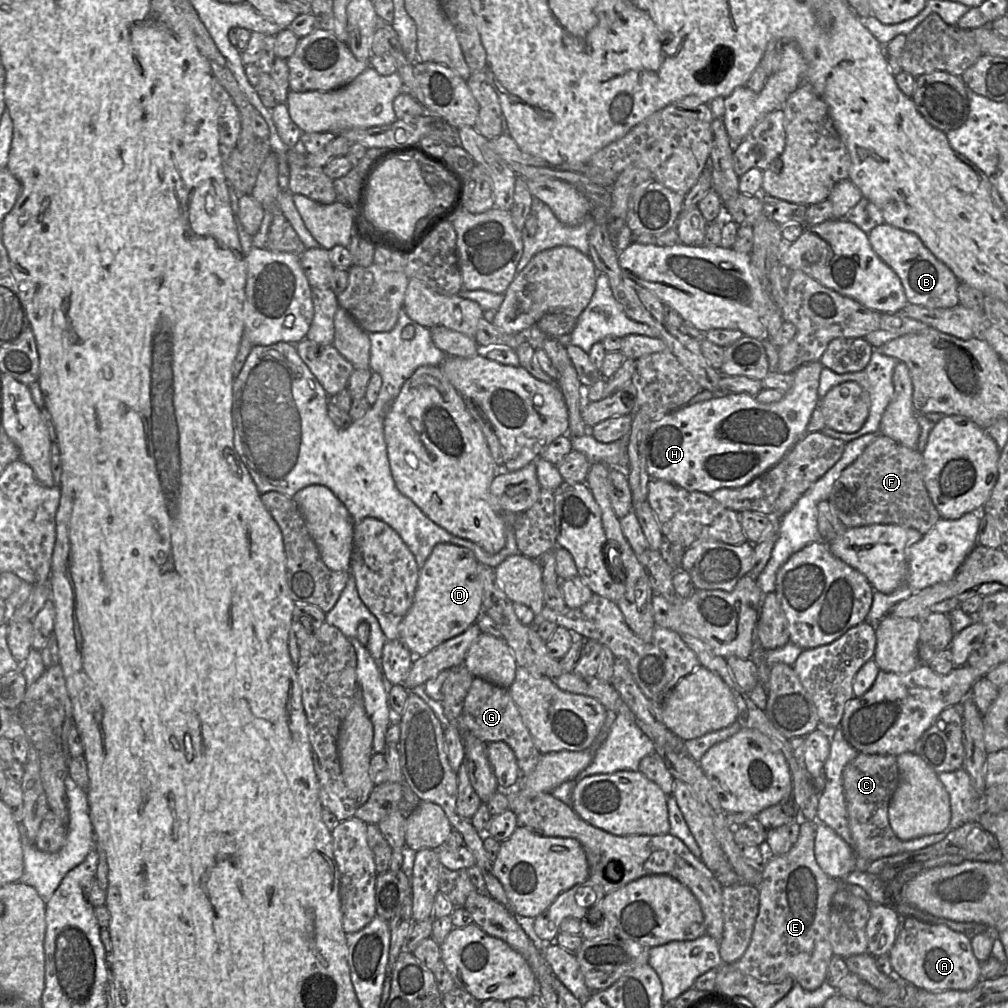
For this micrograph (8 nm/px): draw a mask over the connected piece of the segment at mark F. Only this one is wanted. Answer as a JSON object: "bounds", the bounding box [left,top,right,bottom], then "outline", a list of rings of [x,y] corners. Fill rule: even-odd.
{"bounds":[829,433,940,536],"outline":[[[880,433],[835,481],[829,503],[834,514],[847,527],[896,524],[918,530],[923,536],[940,515],[924,483],[922,452],[906,447]]]}

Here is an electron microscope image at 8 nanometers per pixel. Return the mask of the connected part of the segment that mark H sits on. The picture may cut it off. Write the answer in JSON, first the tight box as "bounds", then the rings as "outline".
{"bounds":[646,361,824,494],"outline":[[[820,361],[808,362],[794,371],[794,385],[792,389],[784,395],[782,400],[774,403],[764,404],[757,401],[756,396],[747,393],[728,394],[723,397],[716,397],[707,401],[698,402],[690,406],[683,406],[658,420],[654,420],[648,426],[646,432],[646,470],[652,480],[662,480],[688,491],[699,491],[706,494],[712,494],[715,490],[720,488],[739,488],[750,483],[752,480],[762,475],[776,464],[778,464],[793,446],[808,433],[807,427],[811,416],[819,406],[820,397],[818,388],[820,384],[820,375],[824,366]]]}

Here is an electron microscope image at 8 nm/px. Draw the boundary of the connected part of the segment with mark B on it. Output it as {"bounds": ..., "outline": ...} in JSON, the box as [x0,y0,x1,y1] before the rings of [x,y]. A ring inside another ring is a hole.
{"bounds":[868,222,959,308],"outline":[[[883,222],[868,232],[868,238],[876,254],[899,276],[908,303],[927,308],[950,308],[959,303],[959,280],[948,266],[933,255],[915,233]]]}

